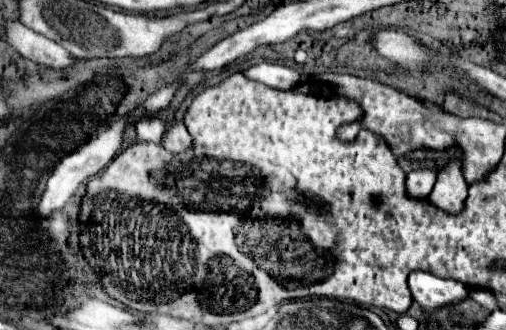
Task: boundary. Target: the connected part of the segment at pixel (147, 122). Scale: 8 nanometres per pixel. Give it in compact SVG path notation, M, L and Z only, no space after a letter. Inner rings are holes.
M137 115L135 121L133 121L133 127L135 127L137 139L161 143L161 135L165 131L165 125L159 117L155 117L155 115Z

